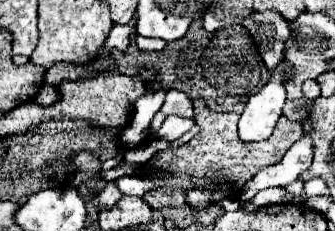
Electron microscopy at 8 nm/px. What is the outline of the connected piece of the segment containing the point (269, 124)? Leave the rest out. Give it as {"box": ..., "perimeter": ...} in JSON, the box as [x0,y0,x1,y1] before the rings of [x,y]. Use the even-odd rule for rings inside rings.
{"box":[239,62,294,142],"perimeter":[[[287,62],[280,63],[271,80],[249,98],[241,120],[239,138],[243,142],[263,142],[273,134],[277,120],[281,118],[281,108],[285,104],[285,78],[293,74],[294,68]]]}

